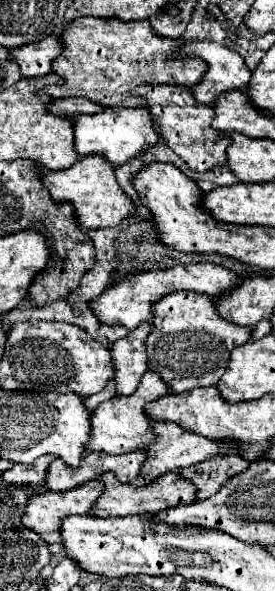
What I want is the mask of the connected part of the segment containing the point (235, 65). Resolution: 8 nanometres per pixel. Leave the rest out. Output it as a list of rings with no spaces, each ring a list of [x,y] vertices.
[[[187,42],[181,56],[201,56],[209,64],[205,78],[193,86],[197,102],[213,106],[215,100],[231,90],[247,90],[251,80],[251,70],[245,66],[241,54],[215,42]]]

